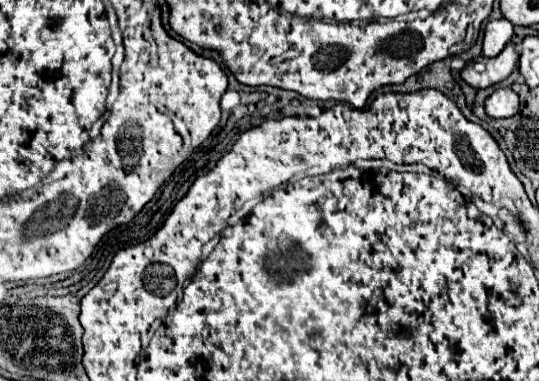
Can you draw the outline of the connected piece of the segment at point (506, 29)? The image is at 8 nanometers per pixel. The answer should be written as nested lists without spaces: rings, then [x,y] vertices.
[[[506,18],[500,20],[490,20],[484,28],[484,42],[482,42],[482,54],[492,58],[496,54],[500,54],[504,50],[504,46],[510,42],[514,34],[514,26],[512,22],[508,22]]]

